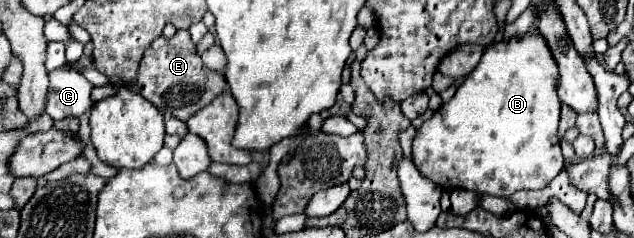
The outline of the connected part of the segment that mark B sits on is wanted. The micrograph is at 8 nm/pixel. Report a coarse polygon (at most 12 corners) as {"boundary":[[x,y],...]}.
{"boundary":[[546,41],[486,47],[416,131],[436,185],[496,197],[564,167]]}

